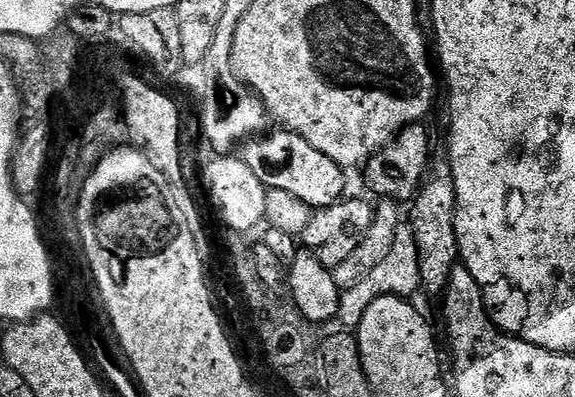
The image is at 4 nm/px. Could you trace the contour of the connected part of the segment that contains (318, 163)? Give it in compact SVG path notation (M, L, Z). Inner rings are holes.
M285 128L279 131L279 134L267 133L265 136L255 137L247 141L241 147L243 150L240 150L241 159L259 177L266 189L289 192L312 208L331 206L343 201L347 193L347 171L338 166L336 160L328 160L324 152L316 152L316 148L312 148L312 144L308 144L308 140L304 140L298 134Z

